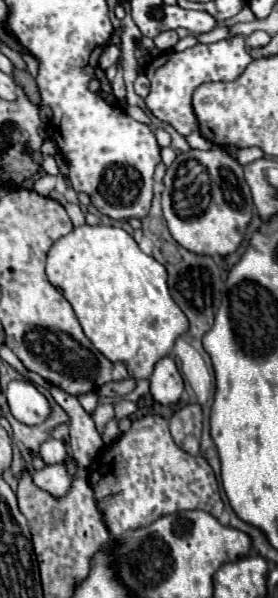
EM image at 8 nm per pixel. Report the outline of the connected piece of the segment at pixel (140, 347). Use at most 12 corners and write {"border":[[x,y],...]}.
{"border":[[78,226],[46,274],[84,334],[150,378],[188,318],[166,268],[114,226]]}

